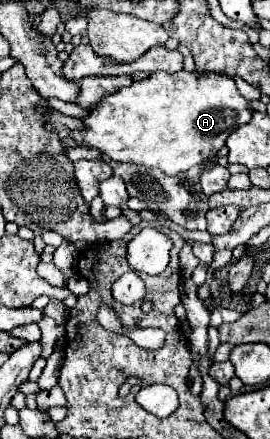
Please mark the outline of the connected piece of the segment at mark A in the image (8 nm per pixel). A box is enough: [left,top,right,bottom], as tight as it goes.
[73,72,251,176]

